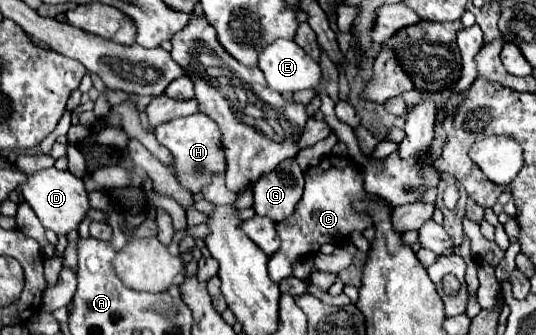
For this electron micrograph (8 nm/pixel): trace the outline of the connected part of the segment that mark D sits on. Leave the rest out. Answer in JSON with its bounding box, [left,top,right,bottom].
[20,167,90,235]

